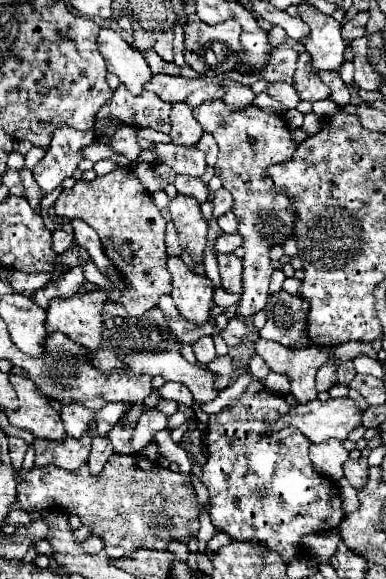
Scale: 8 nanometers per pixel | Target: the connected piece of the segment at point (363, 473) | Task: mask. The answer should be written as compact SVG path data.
M364 457L360 459L348 459L344 463L344 477L350 481L352 487L360 489L368 481L368 461Z

